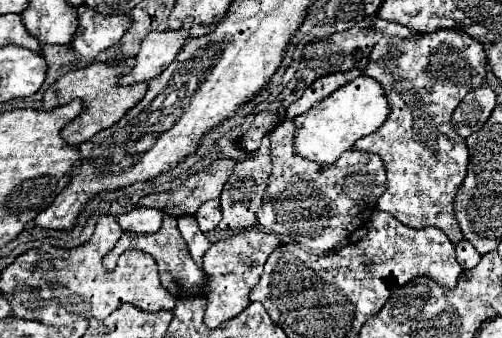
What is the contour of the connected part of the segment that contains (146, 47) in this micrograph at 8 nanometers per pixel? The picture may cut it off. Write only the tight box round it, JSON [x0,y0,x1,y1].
[119,27,189,85]

